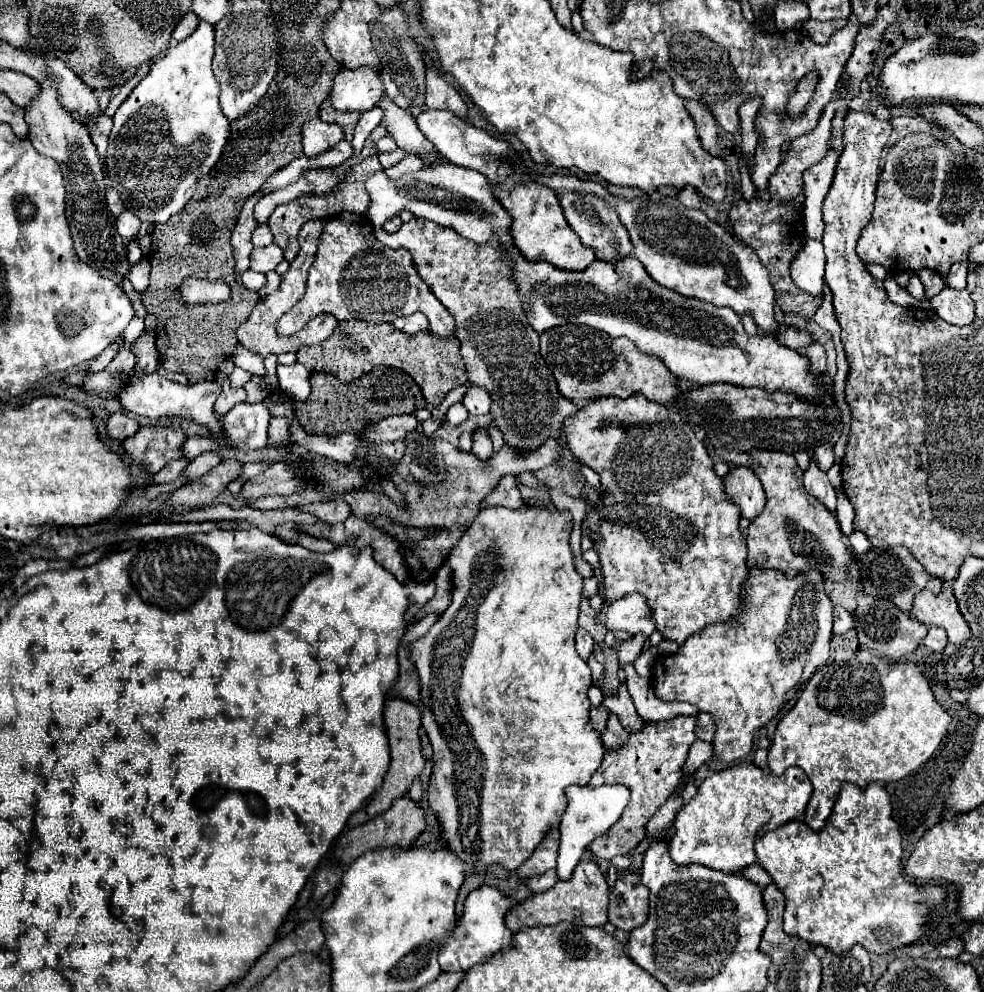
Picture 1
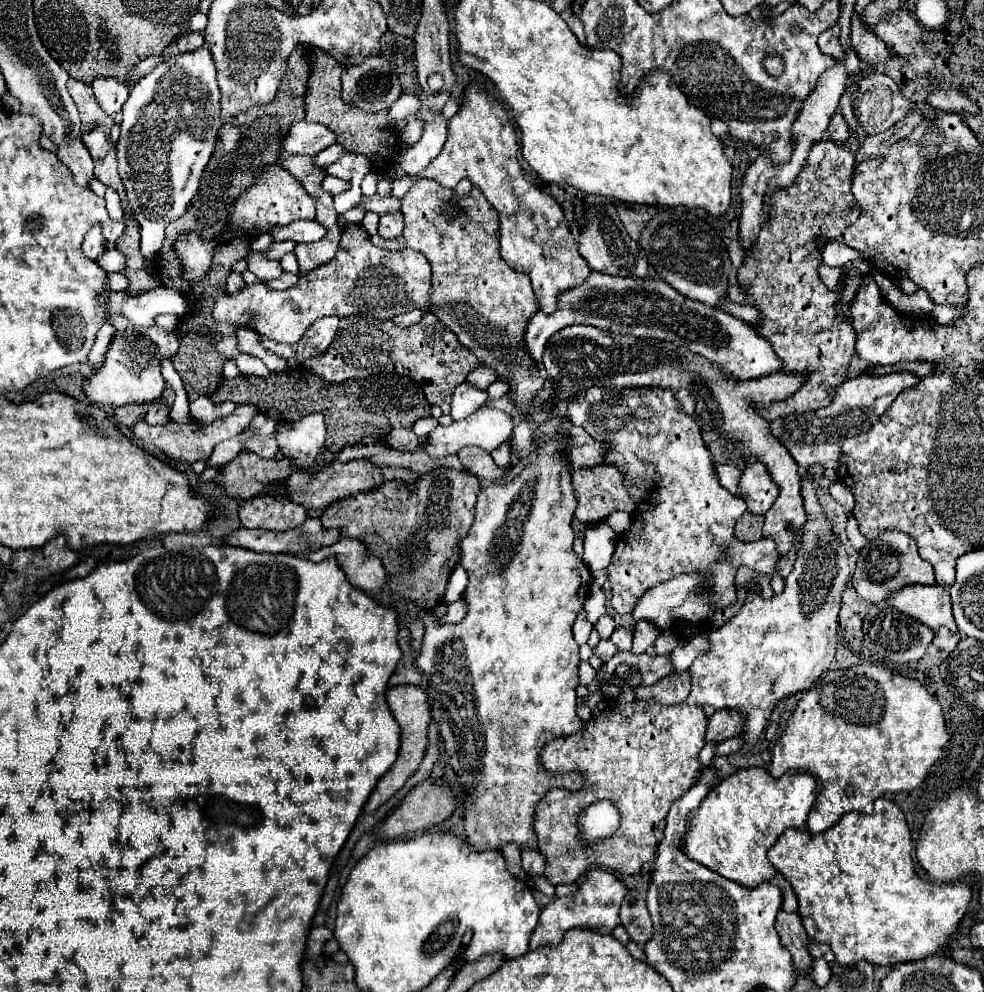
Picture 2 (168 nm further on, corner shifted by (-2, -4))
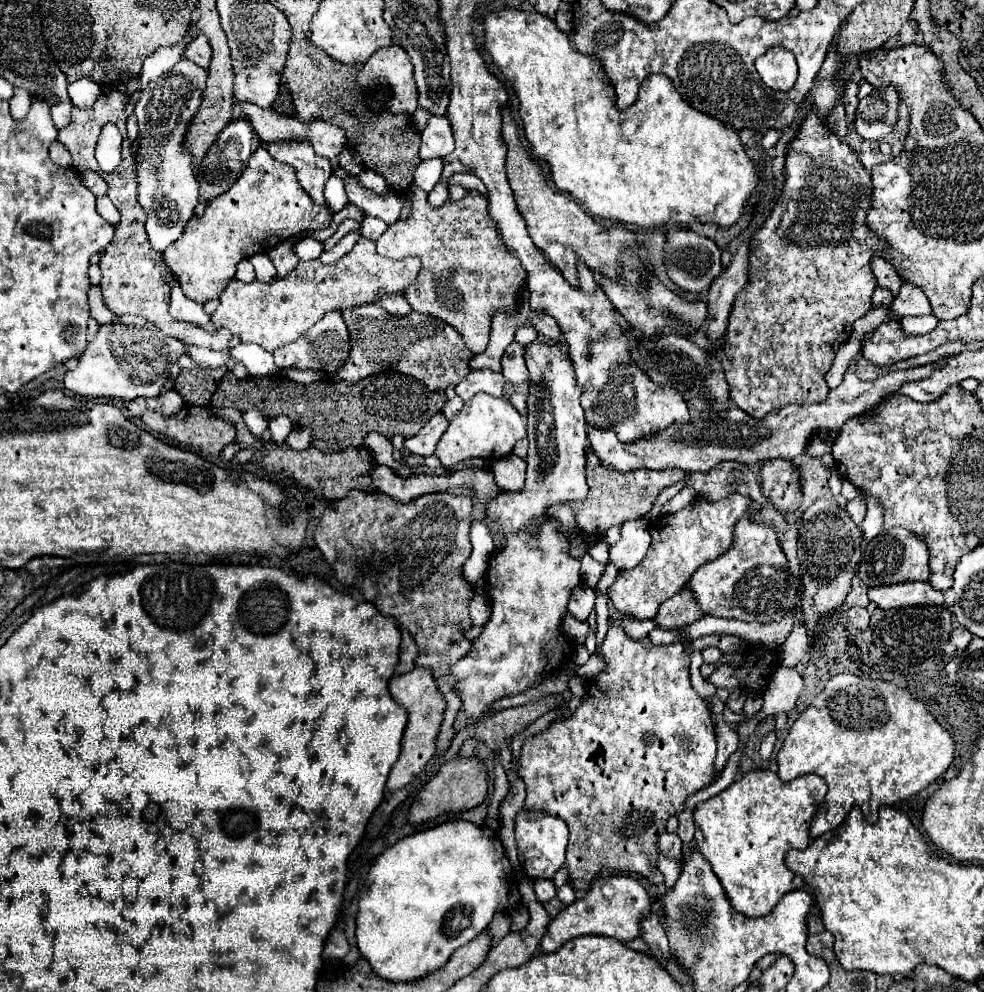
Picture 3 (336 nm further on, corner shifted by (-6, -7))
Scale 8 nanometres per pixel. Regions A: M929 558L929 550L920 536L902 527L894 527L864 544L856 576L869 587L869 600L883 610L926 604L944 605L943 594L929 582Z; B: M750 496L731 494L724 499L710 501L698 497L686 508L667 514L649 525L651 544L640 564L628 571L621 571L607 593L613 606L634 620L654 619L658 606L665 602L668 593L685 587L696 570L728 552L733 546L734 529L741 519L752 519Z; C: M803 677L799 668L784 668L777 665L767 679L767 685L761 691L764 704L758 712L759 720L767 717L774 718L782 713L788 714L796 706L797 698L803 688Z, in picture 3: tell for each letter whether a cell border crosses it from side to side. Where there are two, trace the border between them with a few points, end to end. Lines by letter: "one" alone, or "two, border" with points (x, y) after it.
A: two, border (928, 581), (908, 580), (869, 587)
B: one
C: one

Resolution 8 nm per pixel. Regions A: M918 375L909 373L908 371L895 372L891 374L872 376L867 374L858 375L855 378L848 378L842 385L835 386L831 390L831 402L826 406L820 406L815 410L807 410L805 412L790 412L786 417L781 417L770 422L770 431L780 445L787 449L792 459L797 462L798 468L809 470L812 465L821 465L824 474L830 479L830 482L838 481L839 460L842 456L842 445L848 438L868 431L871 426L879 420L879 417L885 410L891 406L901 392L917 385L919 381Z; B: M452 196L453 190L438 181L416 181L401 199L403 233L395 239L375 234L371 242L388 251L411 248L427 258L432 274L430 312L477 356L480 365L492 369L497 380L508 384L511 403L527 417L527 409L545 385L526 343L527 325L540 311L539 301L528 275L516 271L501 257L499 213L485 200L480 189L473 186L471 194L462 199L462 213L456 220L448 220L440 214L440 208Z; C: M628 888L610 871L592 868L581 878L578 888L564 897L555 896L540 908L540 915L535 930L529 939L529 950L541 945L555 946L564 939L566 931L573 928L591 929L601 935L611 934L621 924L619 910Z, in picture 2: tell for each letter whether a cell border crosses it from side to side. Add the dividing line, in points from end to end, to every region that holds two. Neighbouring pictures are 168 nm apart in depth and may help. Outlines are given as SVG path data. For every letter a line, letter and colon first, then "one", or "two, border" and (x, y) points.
A: one
B: one
C: one

